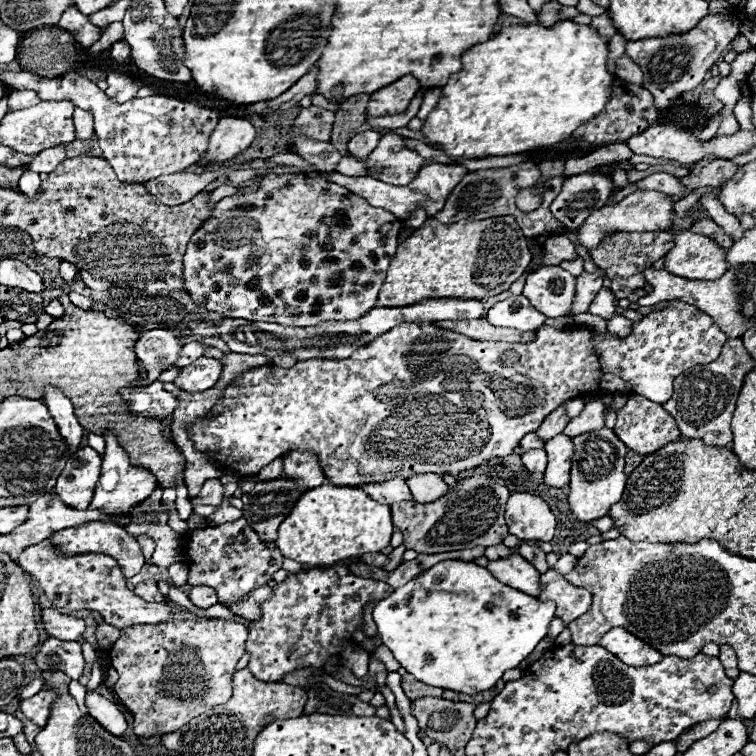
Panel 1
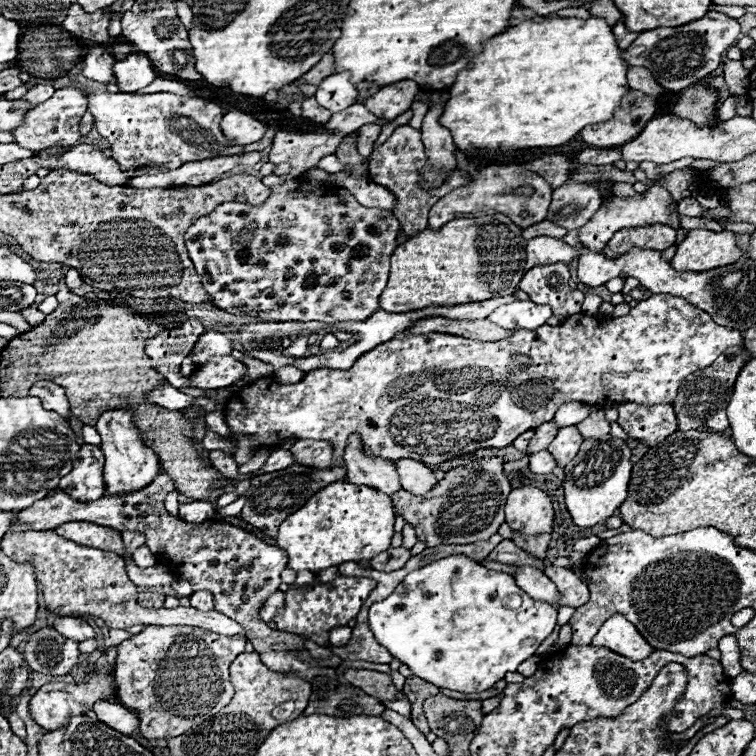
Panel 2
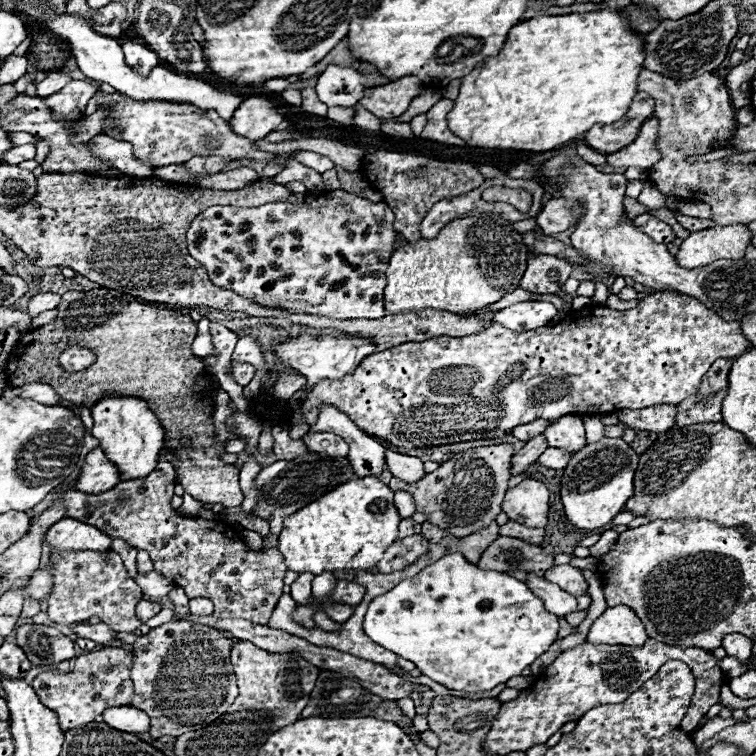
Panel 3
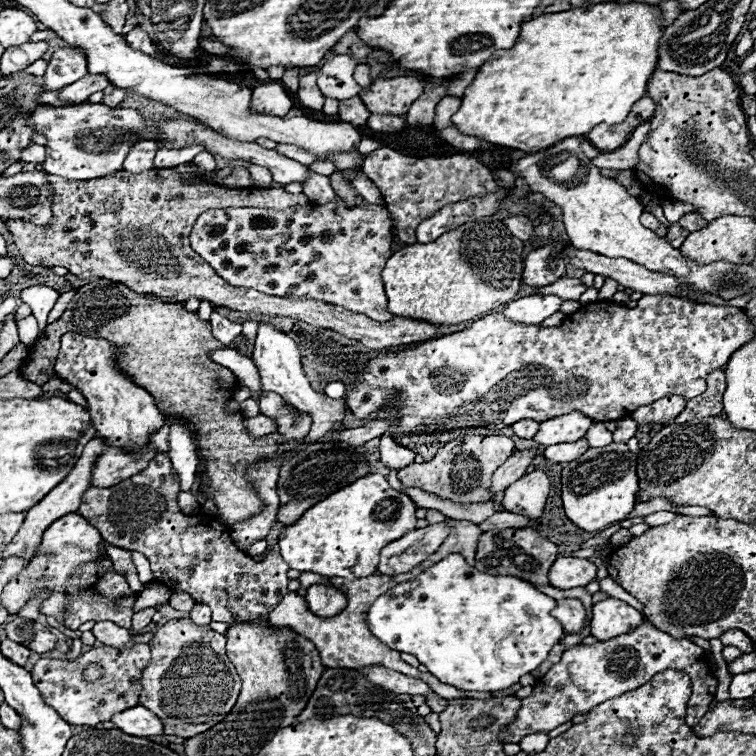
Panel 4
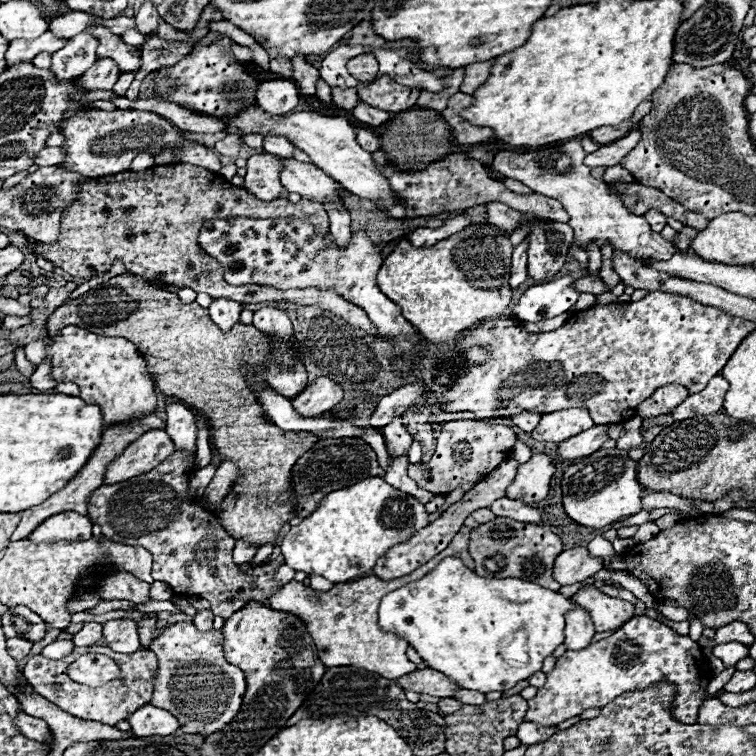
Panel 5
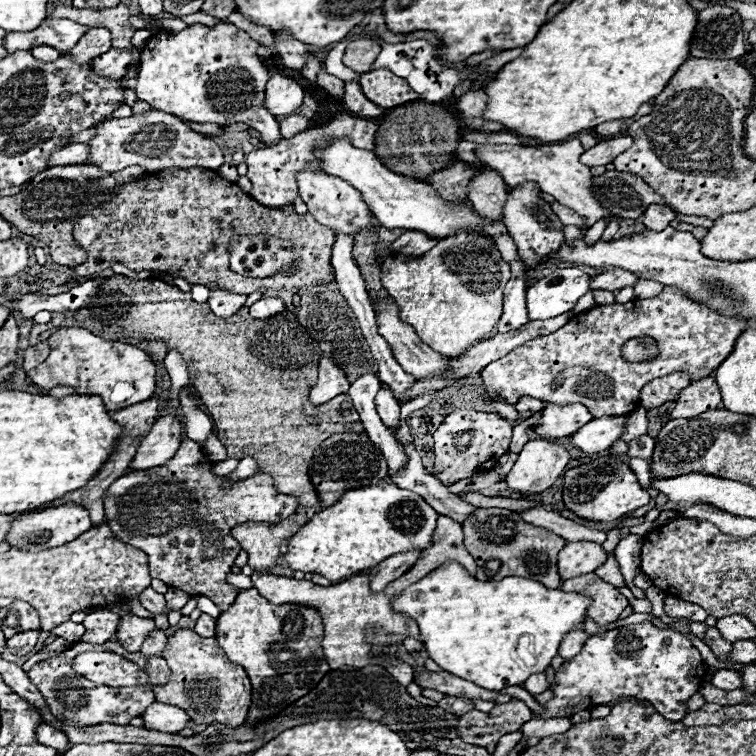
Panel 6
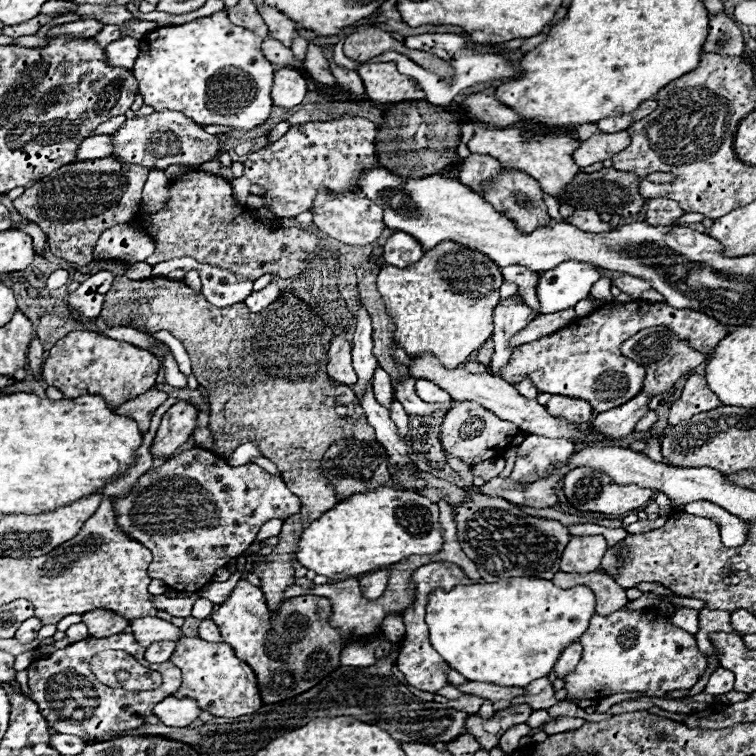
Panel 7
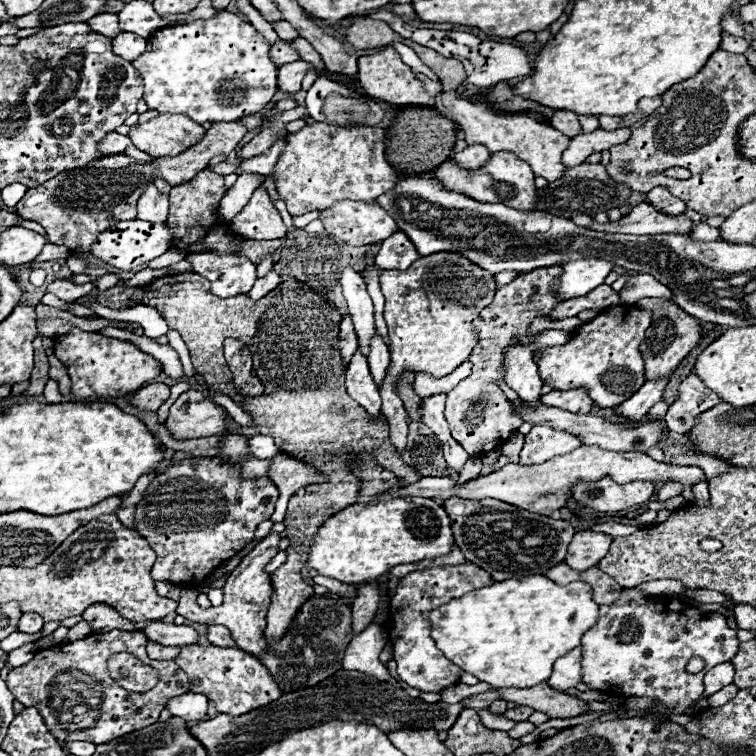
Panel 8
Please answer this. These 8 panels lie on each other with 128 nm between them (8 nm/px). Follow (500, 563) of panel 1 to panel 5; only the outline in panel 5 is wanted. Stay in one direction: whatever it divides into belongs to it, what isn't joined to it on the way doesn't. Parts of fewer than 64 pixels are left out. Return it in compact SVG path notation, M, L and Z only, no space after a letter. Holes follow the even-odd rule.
M574 604L574 608L570 612L566 612L566 640L564 644L568 646L568 650L582 650L590 644L592 636L594 636L594 624L590 620L590 614Z

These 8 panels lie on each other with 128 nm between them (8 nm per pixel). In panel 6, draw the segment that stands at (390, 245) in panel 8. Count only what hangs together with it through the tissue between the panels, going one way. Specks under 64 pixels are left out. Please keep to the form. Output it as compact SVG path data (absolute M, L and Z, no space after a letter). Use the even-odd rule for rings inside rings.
M406 232L390 248L408 256L422 256L422 252L428 252L430 248L434 248L434 244L438 244L438 240L434 240L432 236L426 236L422 232Z

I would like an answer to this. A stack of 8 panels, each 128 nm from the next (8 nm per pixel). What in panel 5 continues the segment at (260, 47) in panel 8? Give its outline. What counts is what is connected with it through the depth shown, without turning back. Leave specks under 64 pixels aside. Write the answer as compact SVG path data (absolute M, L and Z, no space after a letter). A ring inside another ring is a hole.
M222 38L210 46L196 44L194 50L188 56L184 56L184 60L180 60L176 66L156 70L158 76L154 80L154 90L162 98L176 102L178 106L192 110L192 112L200 112L208 116L238 114L242 108L254 102L254 94L260 82L254 80L244 70L244 66L228 52L228 46L232 44L234 42L230 38ZM264 136L264 152L272 152L274 156L282 158L294 158L294 144L282 136Z

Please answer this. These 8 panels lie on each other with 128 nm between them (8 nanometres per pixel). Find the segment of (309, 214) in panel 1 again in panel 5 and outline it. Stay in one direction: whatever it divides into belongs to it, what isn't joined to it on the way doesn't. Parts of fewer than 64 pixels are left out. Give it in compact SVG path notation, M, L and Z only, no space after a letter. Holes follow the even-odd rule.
M248 216L214 218L206 220L198 234L198 244L210 256L214 256L224 268L224 280L234 286L242 284L266 284L278 290L286 288L322 288L334 290L334 294L366 310L370 320L378 326L378 332L394 342L394 350L400 356L410 356L420 350L418 332L402 318L400 308L388 300L378 284L376 274L382 266L382 252L370 240L366 230L352 232L348 246L340 248L330 232L314 232L312 224L304 220L254 220Z

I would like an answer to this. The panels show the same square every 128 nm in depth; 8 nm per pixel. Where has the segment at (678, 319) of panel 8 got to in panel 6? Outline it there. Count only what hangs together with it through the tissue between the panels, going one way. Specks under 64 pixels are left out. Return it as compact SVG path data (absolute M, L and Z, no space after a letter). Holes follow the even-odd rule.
M636 338L636 340L628 340L624 346L624 358L630 362L638 362L638 360L648 360L656 356L656 344L652 338ZM674 372L670 376L656 378L656 380L648 382L646 388L642 388L640 406L644 406L646 410L652 410L666 402L672 402L678 398L678 392L682 392L682 388L686 388L686 384L690 384L690 378L684 372Z

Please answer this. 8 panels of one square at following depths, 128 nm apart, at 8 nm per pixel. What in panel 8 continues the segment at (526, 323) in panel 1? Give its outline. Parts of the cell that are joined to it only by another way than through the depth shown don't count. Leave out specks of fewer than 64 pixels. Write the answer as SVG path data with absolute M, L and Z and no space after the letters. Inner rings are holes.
M584 258L578 262L562 264L562 276L554 280L554 296L558 300L572 300L578 296L586 296L586 292L594 290L604 282L604 278L612 272L614 264L602 258Z

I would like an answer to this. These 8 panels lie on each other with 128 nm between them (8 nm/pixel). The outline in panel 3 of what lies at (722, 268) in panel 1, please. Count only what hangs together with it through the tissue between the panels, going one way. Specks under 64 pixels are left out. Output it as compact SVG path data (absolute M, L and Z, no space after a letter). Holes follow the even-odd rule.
M744 224L716 226L700 232L692 232L676 254L676 262L682 268L702 268L714 260L738 260L744 258L752 232Z

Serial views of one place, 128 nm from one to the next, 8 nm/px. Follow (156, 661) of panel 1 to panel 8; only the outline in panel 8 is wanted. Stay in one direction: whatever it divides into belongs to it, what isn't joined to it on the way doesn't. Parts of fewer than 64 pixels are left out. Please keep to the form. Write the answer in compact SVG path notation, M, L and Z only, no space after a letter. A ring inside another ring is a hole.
M188 644L182 646L174 662L190 676L190 692L202 692L210 702L216 704L216 710L222 714L242 716L282 696L278 684L272 680L268 670L254 656L238 648Z

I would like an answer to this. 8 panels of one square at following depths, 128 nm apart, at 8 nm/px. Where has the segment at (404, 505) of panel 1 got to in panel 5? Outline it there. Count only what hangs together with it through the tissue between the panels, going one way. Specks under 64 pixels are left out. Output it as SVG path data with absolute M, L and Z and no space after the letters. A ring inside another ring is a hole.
M456 420L442 426L436 452L428 464L408 464L408 476L416 480L418 486L436 492L450 494L456 488L464 488L466 492L474 488L474 484L482 482L506 456L510 454L516 442L516 434L508 426L500 426L492 420Z

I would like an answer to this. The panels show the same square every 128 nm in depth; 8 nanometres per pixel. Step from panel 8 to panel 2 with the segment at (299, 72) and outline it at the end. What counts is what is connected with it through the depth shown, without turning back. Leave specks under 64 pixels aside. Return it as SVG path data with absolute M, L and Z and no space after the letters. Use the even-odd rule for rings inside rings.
M238 110L224 114L220 128L226 140L230 140L230 146L246 146L258 142L266 132L266 126L262 122Z

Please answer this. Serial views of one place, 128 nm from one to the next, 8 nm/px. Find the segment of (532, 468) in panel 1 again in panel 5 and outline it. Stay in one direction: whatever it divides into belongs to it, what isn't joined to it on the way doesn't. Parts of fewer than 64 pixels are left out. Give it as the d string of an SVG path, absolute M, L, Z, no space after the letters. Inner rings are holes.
M594 424L590 430L584 430L564 442L558 444L556 452L562 460L578 460L582 456L590 456L590 452L596 452L600 450L602 442L608 440L608 434L606 434L606 428L608 426L600 426L600 424Z

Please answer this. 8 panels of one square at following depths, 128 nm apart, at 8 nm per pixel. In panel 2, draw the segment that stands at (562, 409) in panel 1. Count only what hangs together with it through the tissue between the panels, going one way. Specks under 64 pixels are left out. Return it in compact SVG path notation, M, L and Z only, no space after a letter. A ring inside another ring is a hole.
M546 422L546 424L538 426L538 428L534 428L534 436L532 436L532 440L530 440L528 454L546 450L546 448L550 446L550 442L554 440L556 434L558 434L558 426L554 426L552 422Z

